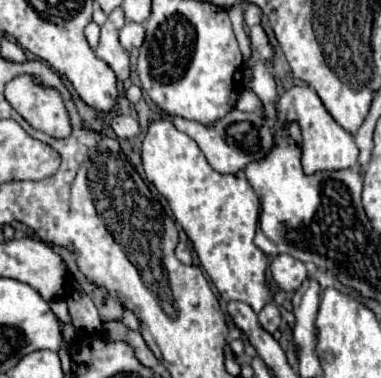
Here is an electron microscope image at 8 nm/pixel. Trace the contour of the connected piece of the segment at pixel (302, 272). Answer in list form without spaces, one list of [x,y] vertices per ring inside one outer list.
[[[288,254],[276,256],[270,264],[270,272],[272,272],[272,280],[284,292],[294,292],[302,284],[302,280],[306,280],[306,276],[308,276],[306,266]]]

